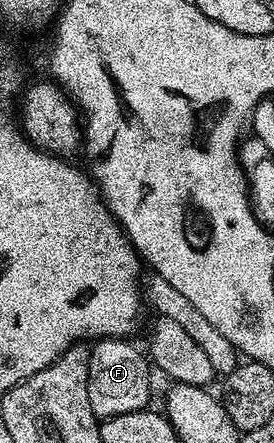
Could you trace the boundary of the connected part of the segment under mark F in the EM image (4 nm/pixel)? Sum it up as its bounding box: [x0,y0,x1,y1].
[87,338,151,420]

